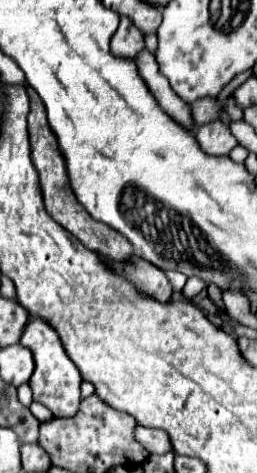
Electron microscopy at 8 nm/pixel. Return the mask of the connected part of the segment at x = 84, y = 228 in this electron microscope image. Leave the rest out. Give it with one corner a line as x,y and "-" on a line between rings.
28,86
28,96
32,100
32,112
28,116
28,132
30,132
30,148
32,148
32,162
40,174
40,188
42,188
42,196
44,196
44,208
48,210
48,214
60,224
64,226
70,234
74,234
86,248
98,252
100,256
110,256
110,260
116,262
124,262
130,260
134,256
132,244
116,234
116,230
110,230
110,226
104,226
104,222
96,222
86,210
84,206
80,206
80,202
76,200
72,188
70,188
70,180
68,180
68,172
66,172
66,162
64,156
58,148
56,136
50,130
48,118
46,118
46,110
44,104
40,102
38,94

